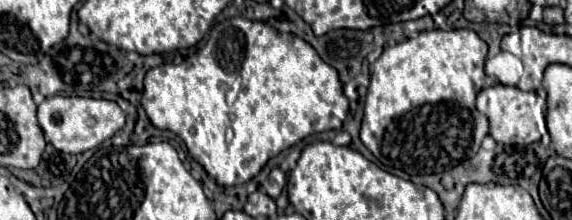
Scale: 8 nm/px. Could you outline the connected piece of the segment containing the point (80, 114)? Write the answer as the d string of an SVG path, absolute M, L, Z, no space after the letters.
M47 97L37 107L37 119L45 133L45 141L61 153L83 153L87 149L93 149L95 145L113 137L119 129L125 127L125 113L115 101L91 97Z

